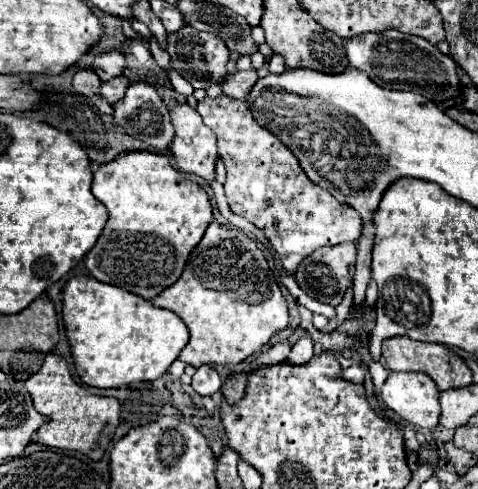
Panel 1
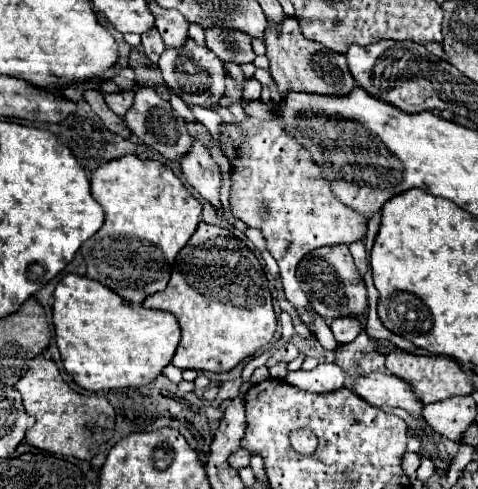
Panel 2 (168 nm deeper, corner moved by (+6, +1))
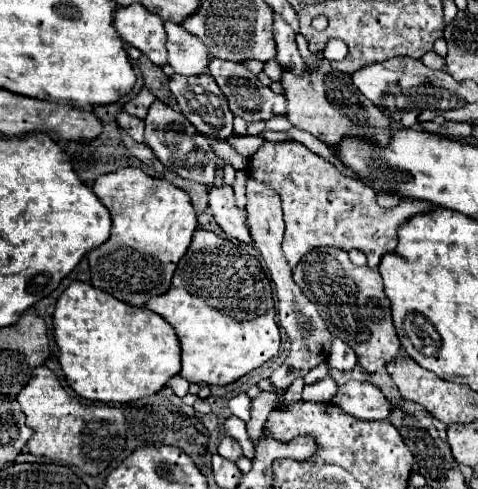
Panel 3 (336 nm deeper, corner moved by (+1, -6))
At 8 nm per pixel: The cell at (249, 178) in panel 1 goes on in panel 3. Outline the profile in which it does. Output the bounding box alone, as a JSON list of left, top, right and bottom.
[249,141,433,269]

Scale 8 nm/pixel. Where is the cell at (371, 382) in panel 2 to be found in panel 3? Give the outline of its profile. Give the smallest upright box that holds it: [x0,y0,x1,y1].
[331,381,391,421]

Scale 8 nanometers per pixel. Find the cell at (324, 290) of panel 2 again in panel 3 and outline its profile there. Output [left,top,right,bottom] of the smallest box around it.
[293,247,401,373]

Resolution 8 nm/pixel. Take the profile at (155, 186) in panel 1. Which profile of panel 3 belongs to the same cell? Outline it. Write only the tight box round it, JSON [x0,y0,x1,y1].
[87,167,197,307]

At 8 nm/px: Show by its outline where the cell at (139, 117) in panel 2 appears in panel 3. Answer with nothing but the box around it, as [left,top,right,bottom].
[145,101,217,187]

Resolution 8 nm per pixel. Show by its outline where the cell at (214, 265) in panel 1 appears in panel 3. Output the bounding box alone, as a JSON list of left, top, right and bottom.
[147,229,279,385]

